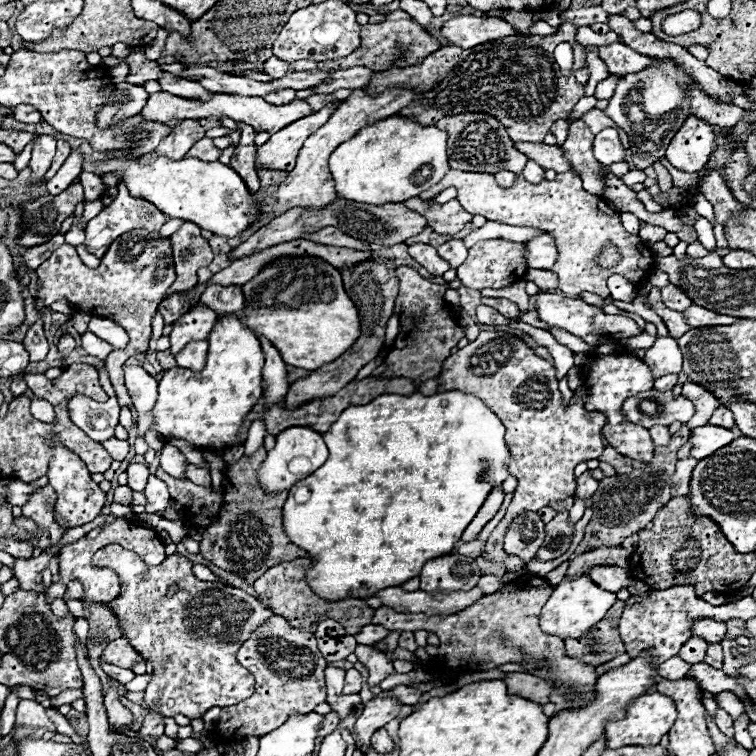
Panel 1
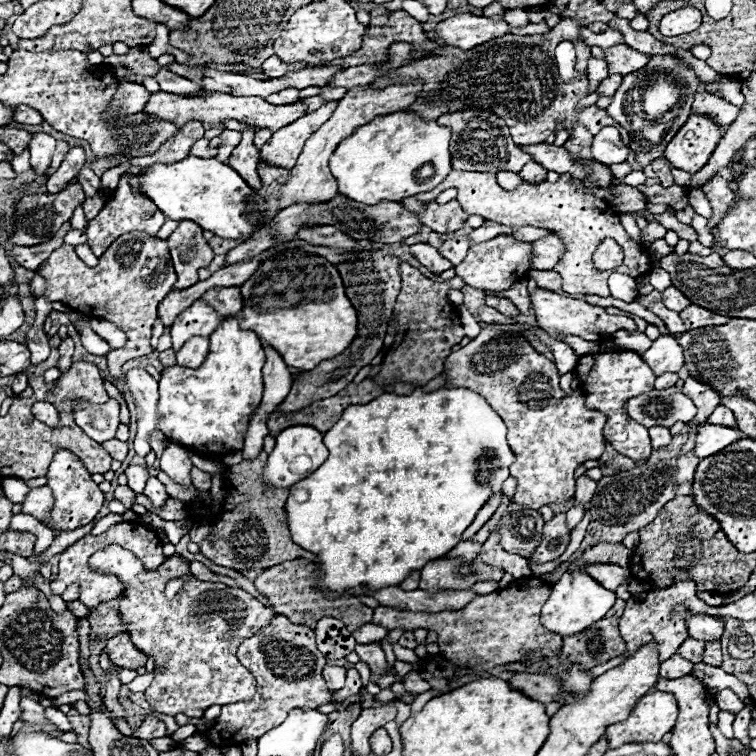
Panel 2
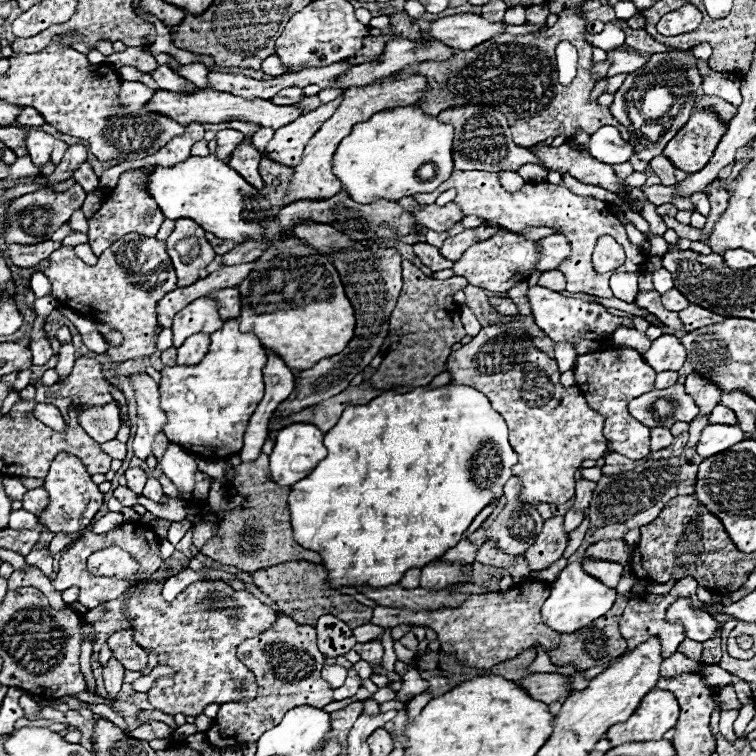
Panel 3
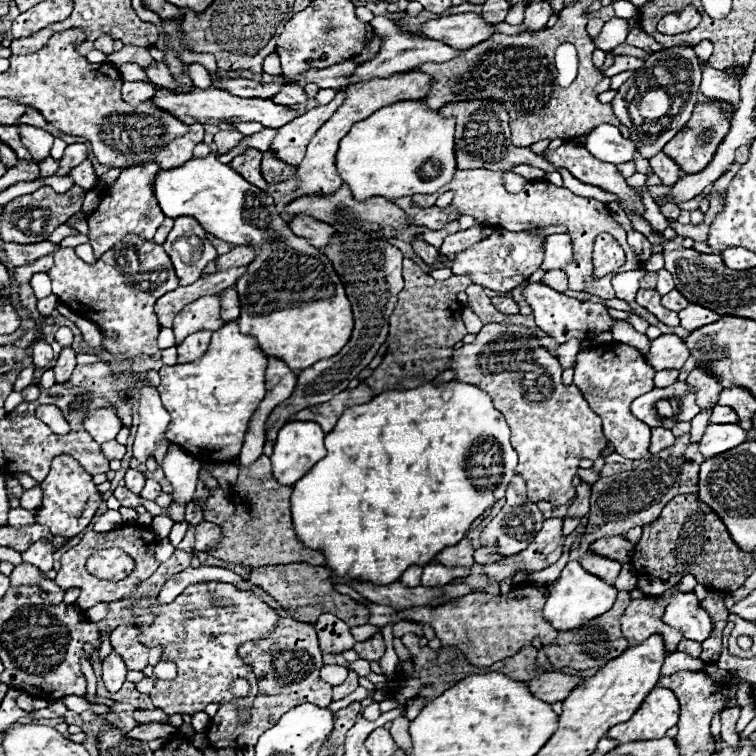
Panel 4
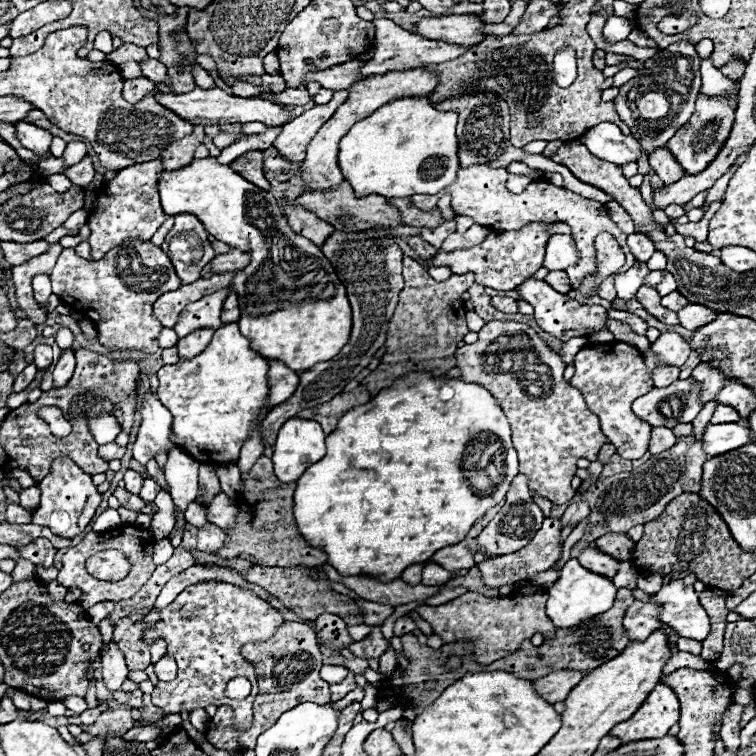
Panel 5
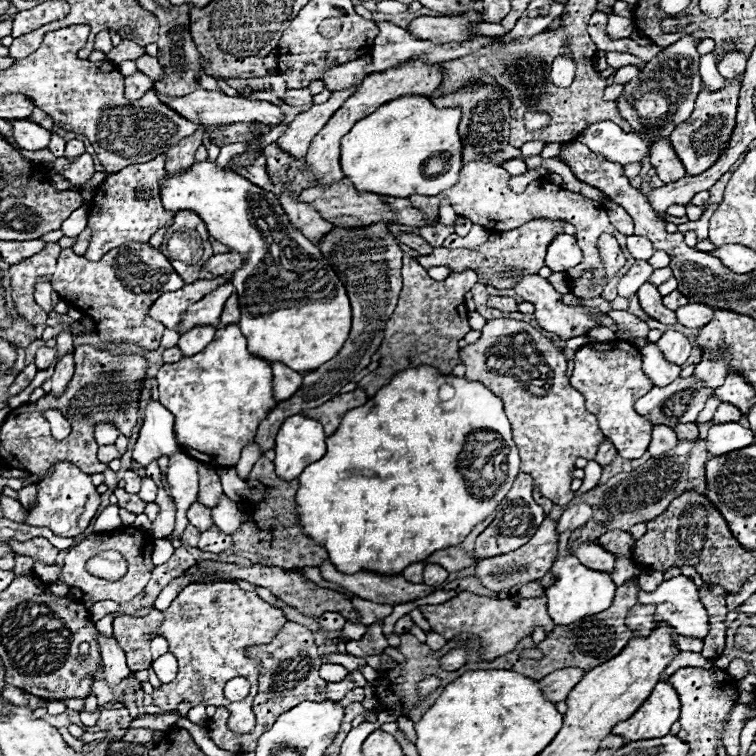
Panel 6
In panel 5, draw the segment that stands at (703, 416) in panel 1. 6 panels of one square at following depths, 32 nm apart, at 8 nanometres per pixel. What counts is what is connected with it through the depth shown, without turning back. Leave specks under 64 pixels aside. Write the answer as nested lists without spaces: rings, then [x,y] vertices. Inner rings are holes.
[[[706,362],[698,364],[698,366],[692,370],[690,380],[692,380],[694,384],[700,384],[700,402],[702,402],[702,404],[714,400],[714,398],[716,398],[716,392],[720,392],[718,388],[724,386],[724,376],[722,376],[716,368],[712,368],[710,364],[706,364]]]

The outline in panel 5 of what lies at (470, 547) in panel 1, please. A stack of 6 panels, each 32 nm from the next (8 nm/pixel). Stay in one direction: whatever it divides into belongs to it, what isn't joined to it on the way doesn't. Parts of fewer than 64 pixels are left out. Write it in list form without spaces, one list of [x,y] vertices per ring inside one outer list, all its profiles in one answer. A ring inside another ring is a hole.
[[[462,540],[460,544],[454,544],[454,546],[448,546],[448,548],[442,548],[438,550],[430,562],[434,564],[440,564],[448,570],[458,570],[458,568],[472,568],[476,562],[472,558],[472,552],[466,548],[466,542]]]

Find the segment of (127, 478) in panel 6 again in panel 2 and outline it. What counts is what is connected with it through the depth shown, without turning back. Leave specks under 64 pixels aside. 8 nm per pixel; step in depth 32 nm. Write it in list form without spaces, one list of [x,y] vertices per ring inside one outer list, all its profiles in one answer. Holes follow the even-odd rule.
[[[128,466],[126,470],[126,476],[128,476],[128,486],[134,490],[134,492],[142,492],[144,490],[144,484],[148,480],[148,470],[146,466]]]

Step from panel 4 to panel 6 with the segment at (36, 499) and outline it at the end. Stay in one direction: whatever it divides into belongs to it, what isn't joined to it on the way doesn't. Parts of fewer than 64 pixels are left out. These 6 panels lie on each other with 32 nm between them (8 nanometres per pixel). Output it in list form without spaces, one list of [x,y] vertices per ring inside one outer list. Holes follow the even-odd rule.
[[[30,484],[30,486],[24,486],[18,490],[18,500],[24,508],[32,508],[36,504],[36,498],[38,498],[36,484]]]

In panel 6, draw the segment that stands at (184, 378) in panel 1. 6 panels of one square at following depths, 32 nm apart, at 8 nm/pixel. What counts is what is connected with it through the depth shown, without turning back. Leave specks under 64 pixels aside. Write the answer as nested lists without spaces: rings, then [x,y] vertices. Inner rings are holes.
[[[236,324],[216,330],[214,340],[196,356],[182,358],[176,364],[164,364],[158,374],[160,402],[174,414],[174,432],[180,448],[192,458],[210,466],[236,466],[242,448],[254,438],[258,424],[274,408],[272,400],[272,370],[270,364],[248,352],[248,340]]]

